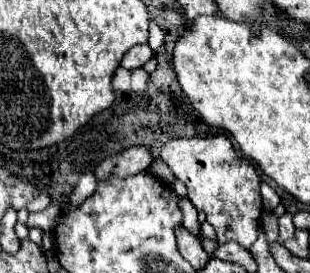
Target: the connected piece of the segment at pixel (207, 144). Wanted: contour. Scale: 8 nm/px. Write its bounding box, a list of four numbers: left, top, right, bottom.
[160,133,262,249]

